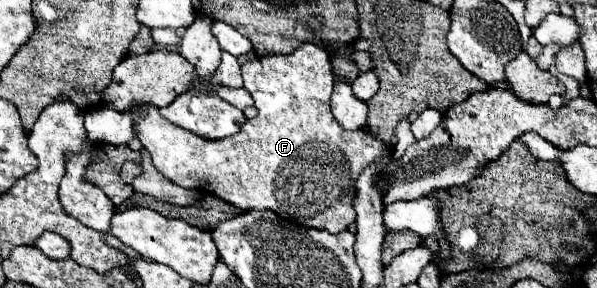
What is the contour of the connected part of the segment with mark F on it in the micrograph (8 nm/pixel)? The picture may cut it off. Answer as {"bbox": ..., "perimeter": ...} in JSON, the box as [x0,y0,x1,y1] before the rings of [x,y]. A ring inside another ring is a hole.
{"bbox":[131,43,393,233],"perimeter":[[[301,43],[291,55],[279,55],[279,53],[271,53],[271,55],[263,55],[263,57],[253,57],[253,59],[247,59],[241,67],[243,71],[243,81],[245,81],[245,89],[249,89],[249,93],[253,95],[255,99],[255,105],[259,109],[259,115],[249,119],[239,133],[235,133],[233,137],[227,137],[227,139],[217,139],[217,141],[205,141],[203,137],[197,137],[195,133],[187,133],[185,129],[177,127],[177,125],[171,125],[169,121],[165,121],[155,107],[151,105],[135,105],[131,107],[131,111],[135,109],[145,109],[147,117],[143,115],[143,119],[137,119],[137,131],[139,133],[139,141],[143,143],[143,147],[151,153],[151,159],[153,159],[153,165],[173,183],[181,185],[181,187],[189,187],[189,189],[201,189],[206,193],[211,193],[217,197],[221,197],[223,201],[227,203],[233,203],[235,207],[239,209],[273,209],[279,217],[287,219],[287,221],[293,221],[297,225],[305,225],[305,227],[315,227],[315,229],[325,229],[329,233],[341,233],[345,231],[353,221],[355,221],[355,209],[353,209],[353,197],[355,197],[355,183],[357,183],[357,177],[363,173],[363,169],[369,165],[369,163],[381,163],[381,167],[389,165],[389,161],[393,161],[393,149],[385,143],[381,143],[377,137],[373,137],[373,133],[365,131],[365,129],[359,129],[359,131],[345,131],[337,125],[337,119],[333,117],[331,109],[329,109],[329,97],[331,97],[331,91],[333,91],[333,83],[335,83],[335,77],[333,77],[333,69],[331,69],[331,59],[329,59],[329,53],[315,45],[315,43]]]}

